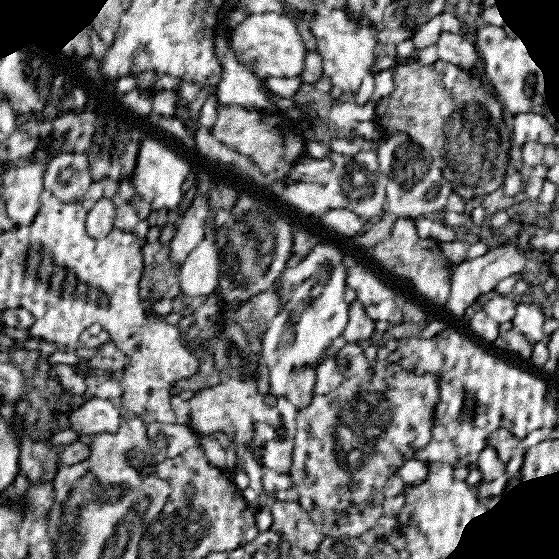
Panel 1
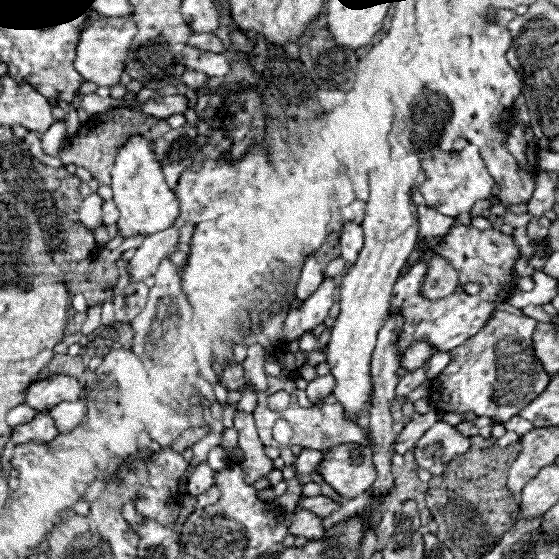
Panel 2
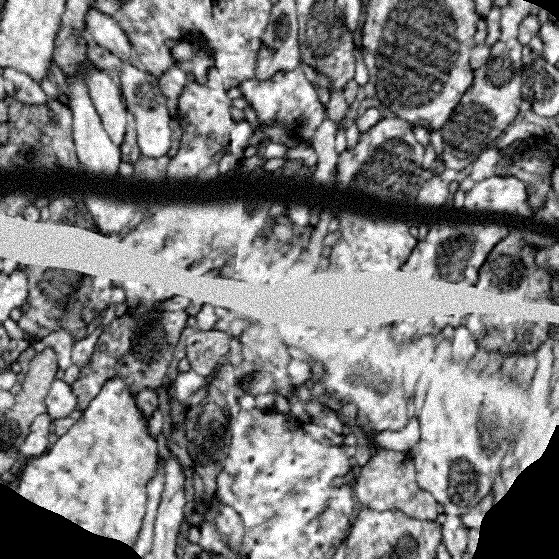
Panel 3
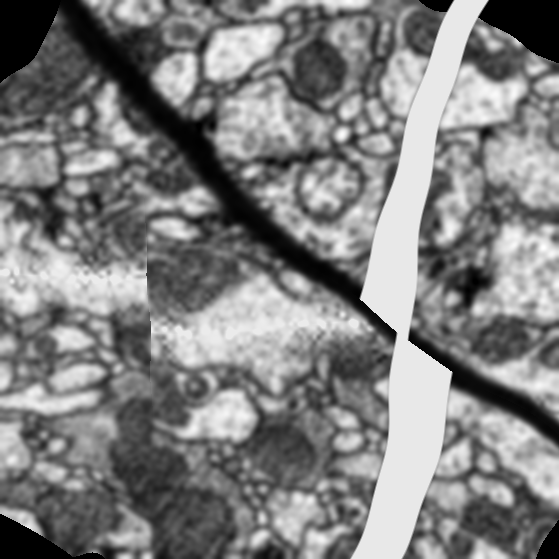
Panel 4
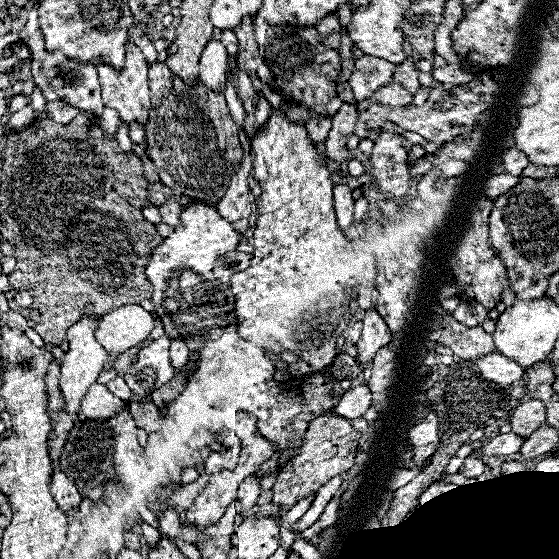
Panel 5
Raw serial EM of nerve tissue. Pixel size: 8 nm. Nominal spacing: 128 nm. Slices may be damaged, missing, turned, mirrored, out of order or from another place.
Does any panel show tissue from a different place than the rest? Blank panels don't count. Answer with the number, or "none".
1

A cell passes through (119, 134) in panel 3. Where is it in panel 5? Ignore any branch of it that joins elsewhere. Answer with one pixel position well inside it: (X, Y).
(126, 327)

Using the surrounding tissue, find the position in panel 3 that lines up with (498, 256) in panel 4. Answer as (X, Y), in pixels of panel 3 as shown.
(303, 452)

